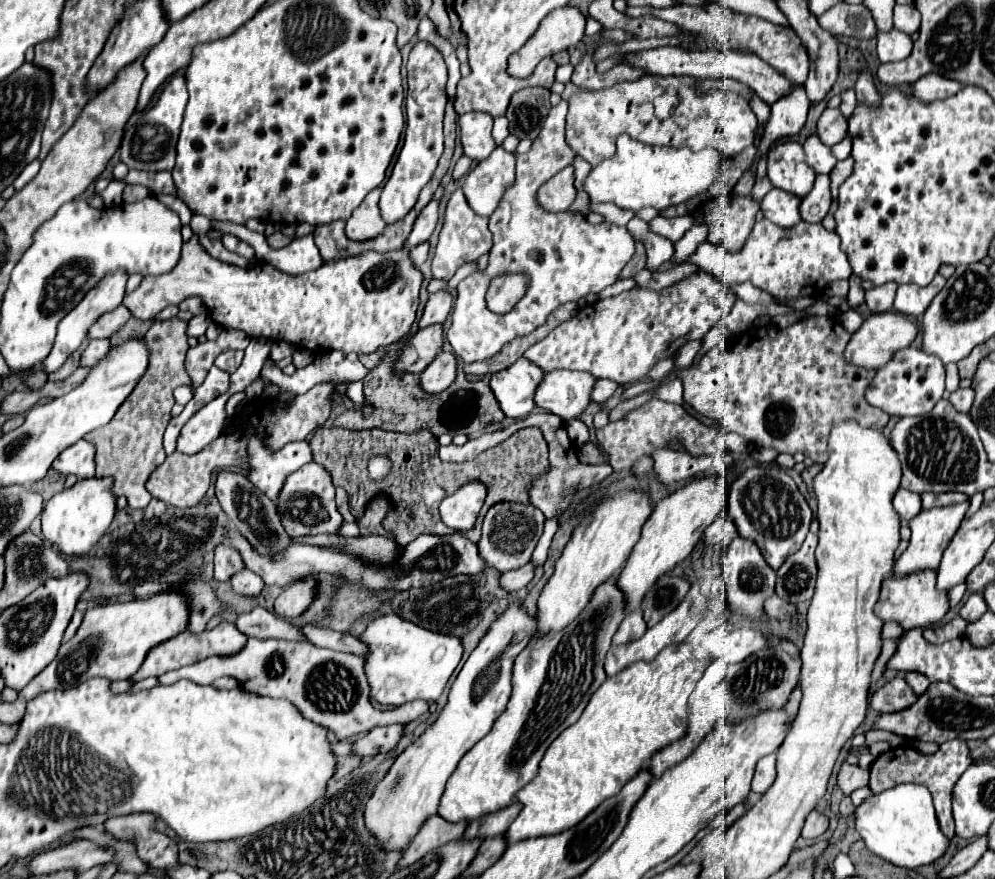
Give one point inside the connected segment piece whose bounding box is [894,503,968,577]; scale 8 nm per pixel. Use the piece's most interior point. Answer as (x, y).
(932, 530)

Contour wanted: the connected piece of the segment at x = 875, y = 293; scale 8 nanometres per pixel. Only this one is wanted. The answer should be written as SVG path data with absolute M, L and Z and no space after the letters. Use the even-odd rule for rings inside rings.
M892 281L892 283L886 283L886 285L866 291L866 305L870 307L870 311L874 311L874 313L888 311L892 307L896 289L898 289L898 285Z

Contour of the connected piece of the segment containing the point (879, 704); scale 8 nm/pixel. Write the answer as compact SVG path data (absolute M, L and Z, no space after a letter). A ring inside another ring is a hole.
M894 677L882 685L870 699L870 707L878 713L894 713L912 705L918 697L912 693L910 685L902 677Z

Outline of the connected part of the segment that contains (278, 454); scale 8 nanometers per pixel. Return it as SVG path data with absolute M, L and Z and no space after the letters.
M246 437L246 439L248 439L246 475L272 501L276 501L278 489L282 487L282 481L288 477L288 473L300 469L304 463L312 459L312 451L306 441L288 443L282 449L272 451L270 447L262 445L260 437Z

